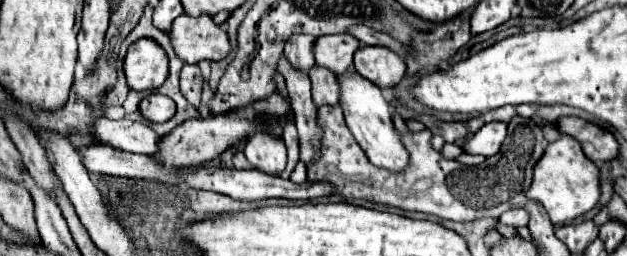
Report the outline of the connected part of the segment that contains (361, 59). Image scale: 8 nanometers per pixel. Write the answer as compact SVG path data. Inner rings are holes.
M359 47L355 51L355 71L377 87L395 87L405 75L405 61L387 47Z

